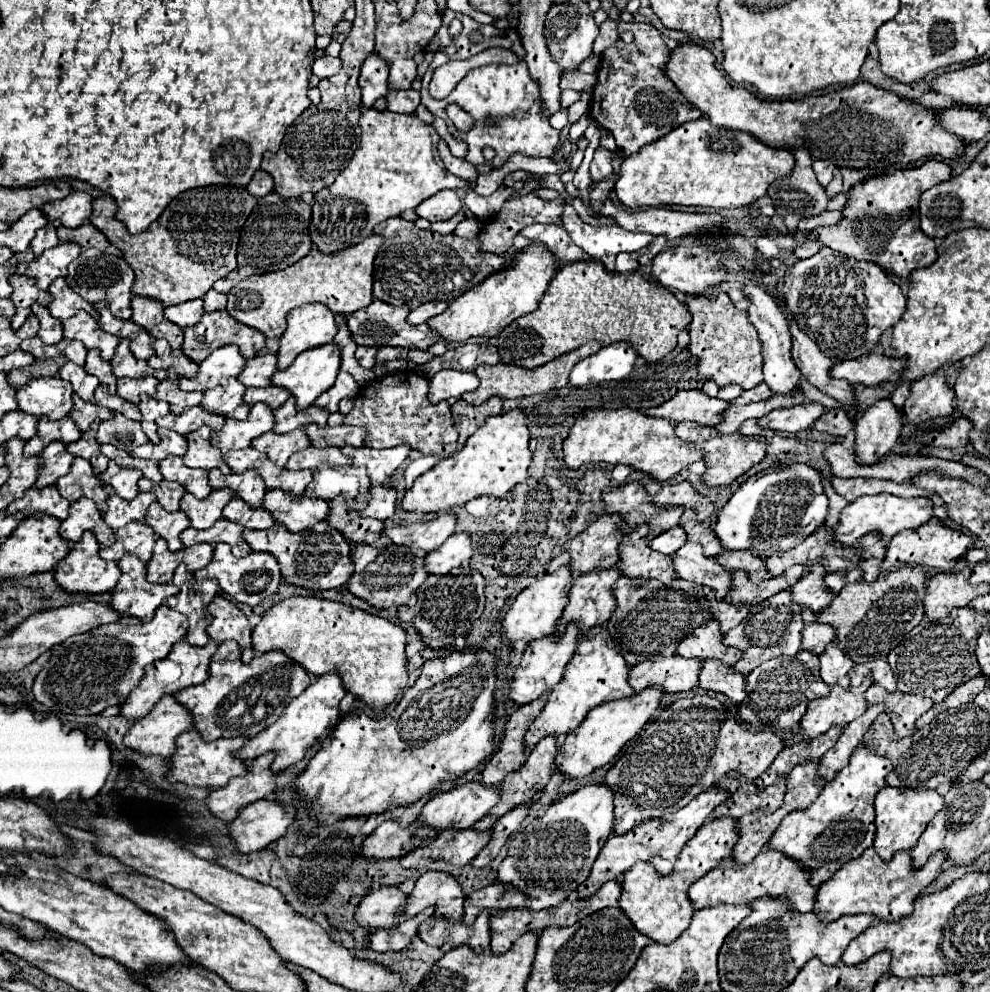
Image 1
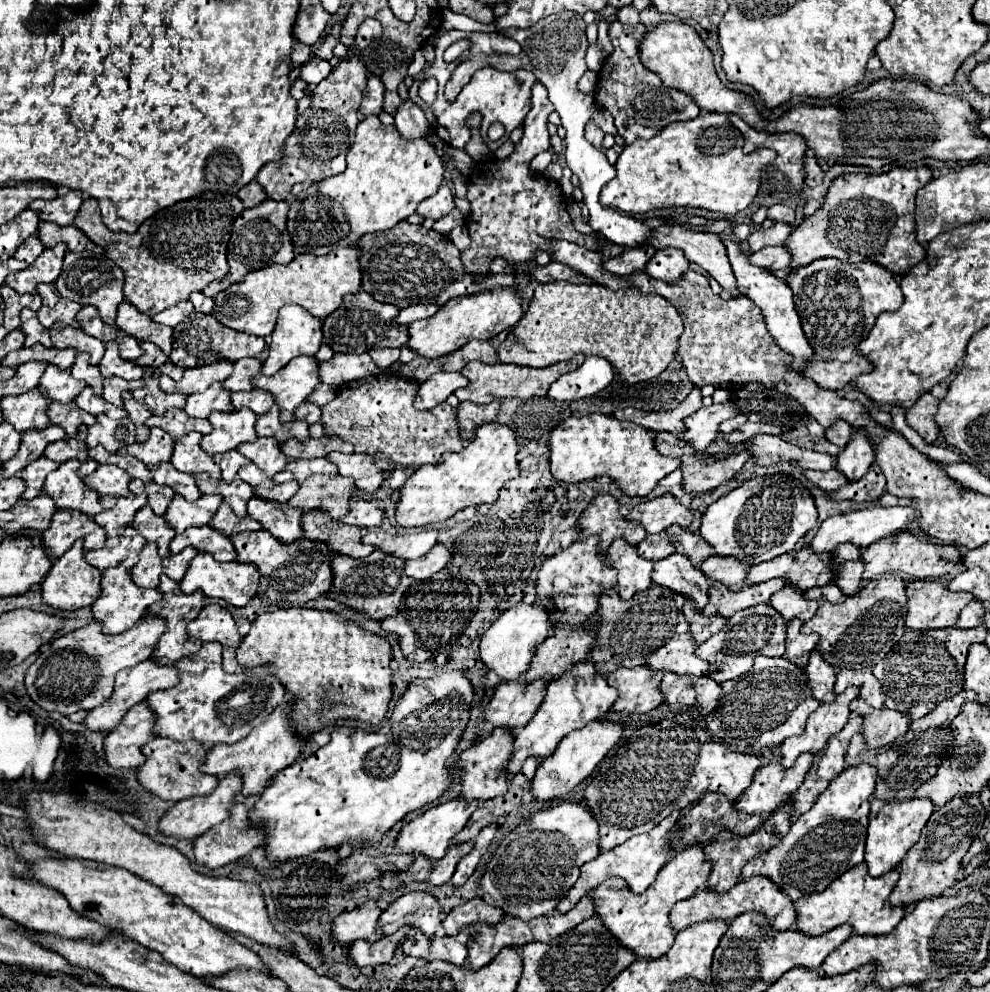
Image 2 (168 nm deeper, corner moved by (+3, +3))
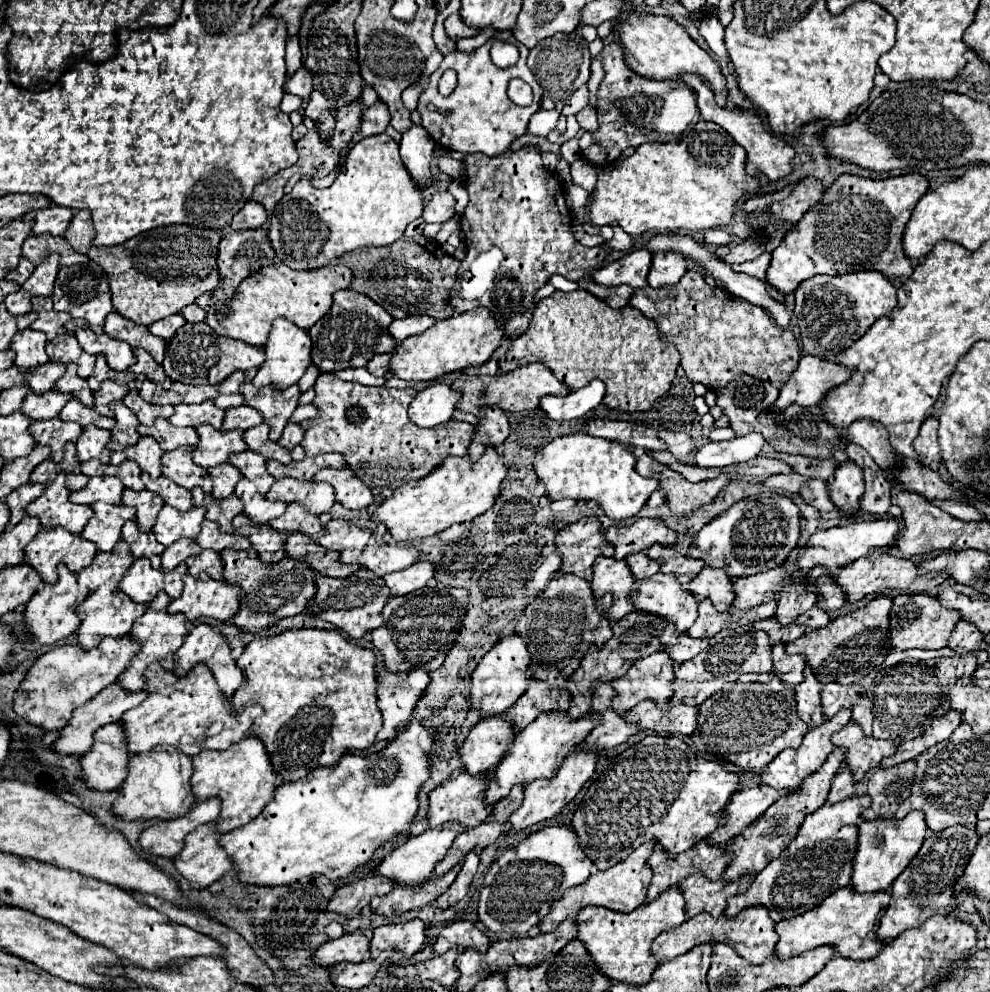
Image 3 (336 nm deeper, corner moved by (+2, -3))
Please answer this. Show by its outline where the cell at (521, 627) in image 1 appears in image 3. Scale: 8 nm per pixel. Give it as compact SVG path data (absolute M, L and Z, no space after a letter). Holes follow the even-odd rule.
M507 634L503 636L477 664L477 668L471 674L471 706L479 710L481 718L503 714L511 704L517 702L517 698L527 690L527 670L531 666L531 652L529 644L523 636Z

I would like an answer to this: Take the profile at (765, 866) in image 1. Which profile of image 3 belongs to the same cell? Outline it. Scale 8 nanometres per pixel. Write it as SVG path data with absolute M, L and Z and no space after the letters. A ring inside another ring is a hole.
M749 906L745 910L741 910L737 916L729 918L729 916L719 916L713 918L707 912L697 914L695 918L689 918L687 922L683 922L681 926L677 926L675 930L667 930L661 932L655 940L653 940L653 952L659 960L659 964L671 960L673 956L679 956L687 950L691 950L697 944L703 942L727 942L731 944L743 958L747 958L751 964L761 964L763 960L767 960L773 952L775 952L775 944L777 944L779 936L775 932L775 922L769 916L769 910L765 906Z

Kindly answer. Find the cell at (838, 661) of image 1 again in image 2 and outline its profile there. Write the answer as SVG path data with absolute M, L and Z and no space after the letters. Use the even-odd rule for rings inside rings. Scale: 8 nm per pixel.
M814 650L814 654L810 654L808 666L804 668L806 676L808 676L808 686L814 694L814 698L818 702L834 702L836 694L832 692L834 688L834 680L836 680L836 670L824 662L822 654L818 650Z

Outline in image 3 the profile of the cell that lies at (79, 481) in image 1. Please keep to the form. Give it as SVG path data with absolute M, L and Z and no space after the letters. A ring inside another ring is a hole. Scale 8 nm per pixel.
M61 472L55 482L49 484L49 488L29 504L27 514L37 516L43 524L43 530L53 526L63 526L65 530L79 534L87 526L87 522L93 518L91 506L73 504L69 500L71 490L67 488L67 474Z

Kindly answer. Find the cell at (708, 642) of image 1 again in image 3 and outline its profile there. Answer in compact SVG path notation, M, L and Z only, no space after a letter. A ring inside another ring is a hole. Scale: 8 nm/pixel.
M655 652L647 658L637 660L629 668L627 676L611 682L611 686L617 690L613 708L625 714L645 698L653 698L663 704L663 700L673 696L673 684L675 664L671 662L669 652Z

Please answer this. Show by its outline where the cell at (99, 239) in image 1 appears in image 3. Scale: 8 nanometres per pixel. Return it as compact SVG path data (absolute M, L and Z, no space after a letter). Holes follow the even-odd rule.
M31 234L25 244L23 244L23 254L25 258L33 260L35 264L39 264L39 260L43 260L45 256L49 256L51 252L57 252L61 256L61 266L73 266L73 264L83 264L89 260L87 254L79 254L71 248L71 244L67 244L67 240L61 236L51 236L51 234L41 234L35 236Z

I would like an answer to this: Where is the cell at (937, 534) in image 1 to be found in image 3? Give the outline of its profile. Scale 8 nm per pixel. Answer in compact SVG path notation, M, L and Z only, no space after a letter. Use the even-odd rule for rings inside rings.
M871 552L869 556L863 556L847 566L843 566L837 574L835 574L835 582L843 588L849 602L857 602L857 600L865 598L867 594L879 594L879 592L889 590L889 588L901 588L901 590L909 590L913 594L919 594L919 592L933 590L947 580L947 572L919 576L915 562L911 562L907 558L895 558L895 556L885 554L885 552Z

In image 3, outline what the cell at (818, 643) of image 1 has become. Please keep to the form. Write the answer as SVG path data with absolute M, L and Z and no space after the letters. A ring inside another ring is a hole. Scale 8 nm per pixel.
M777 644L773 648L773 660L775 660L775 674L779 674L787 684L795 686L803 680L805 658L801 654L789 656L785 652L785 644Z

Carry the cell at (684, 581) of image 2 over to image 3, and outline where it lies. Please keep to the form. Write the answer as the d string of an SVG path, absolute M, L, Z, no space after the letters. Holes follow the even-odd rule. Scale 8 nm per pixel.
M657 572L635 584L635 608L667 618L679 632L687 632L695 624L697 606L695 594L683 590L673 574Z

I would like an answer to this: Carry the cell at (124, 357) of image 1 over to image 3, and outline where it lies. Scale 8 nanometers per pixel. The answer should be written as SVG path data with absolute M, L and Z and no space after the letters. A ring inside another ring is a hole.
M103 354L97 356L97 364L95 364L95 370L89 378L89 388L91 390L97 390L101 386L103 380L117 380L119 384L127 384L127 378L125 378L125 372L117 372L113 368L109 368L107 360Z

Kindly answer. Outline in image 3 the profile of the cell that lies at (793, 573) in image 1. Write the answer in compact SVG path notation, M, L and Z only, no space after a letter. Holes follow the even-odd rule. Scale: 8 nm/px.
M705 598L699 604L699 616L697 616L695 624L689 628L689 634L693 638L711 638L717 632L721 632L723 628L735 628L739 624L749 624L749 622L755 622L759 618L773 616L775 608L777 608L775 600L769 600L765 604L747 608L747 610L731 606L727 612L717 612L711 606L711 600Z

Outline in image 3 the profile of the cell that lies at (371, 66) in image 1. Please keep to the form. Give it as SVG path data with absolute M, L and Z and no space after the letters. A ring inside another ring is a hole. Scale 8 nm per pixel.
M377 100L373 106L369 106L369 108L365 110L365 114L363 114L363 124L361 124L359 132L361 132L363 136L381 134L381 132L385 132L387 124L389 124L387 106L385 106L381 100Z

